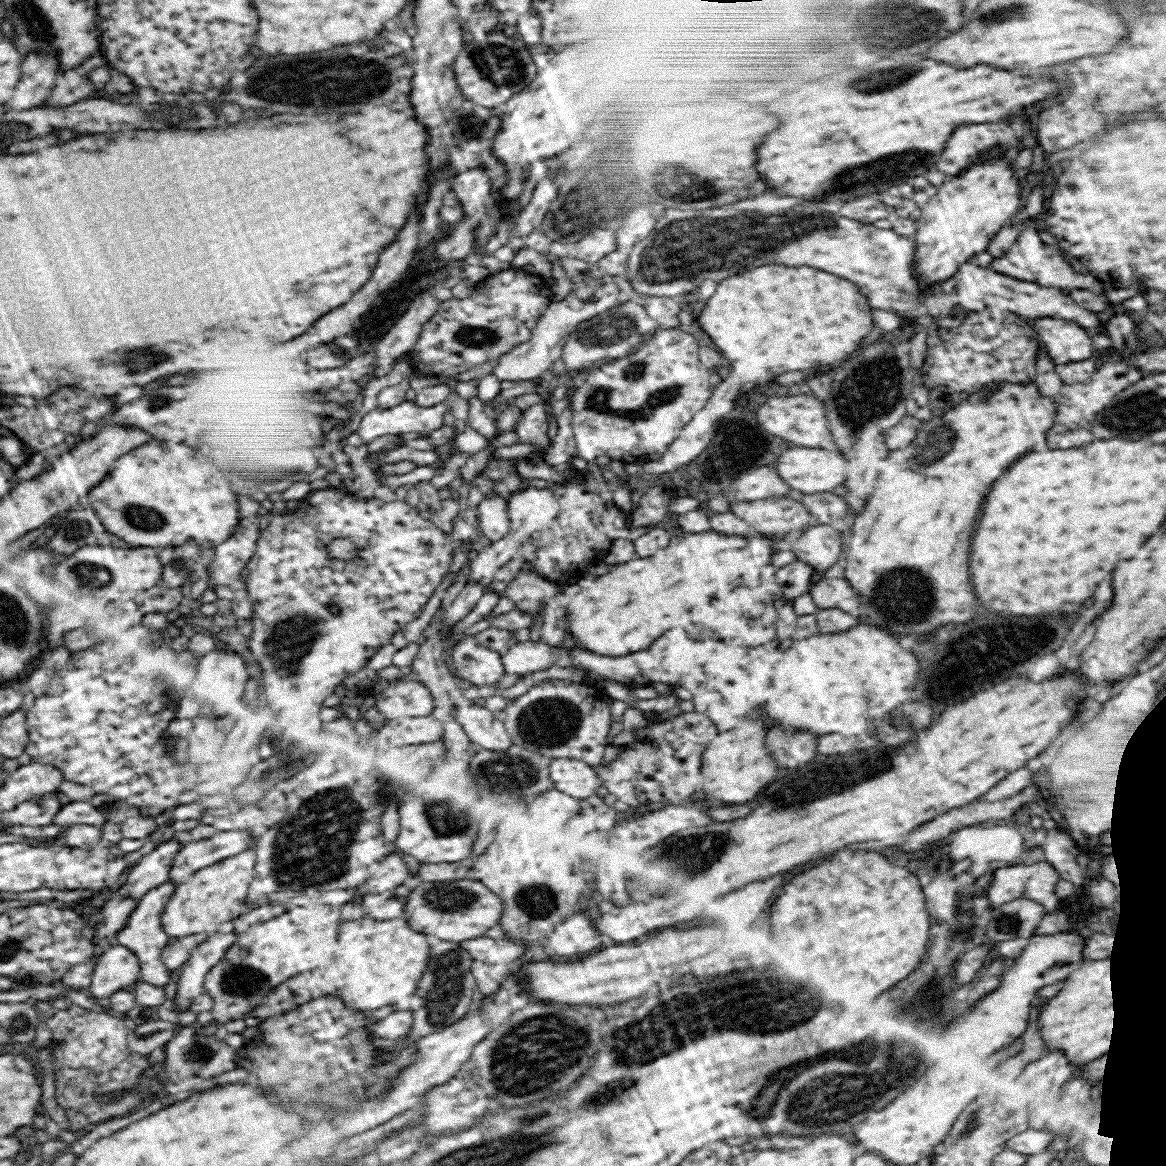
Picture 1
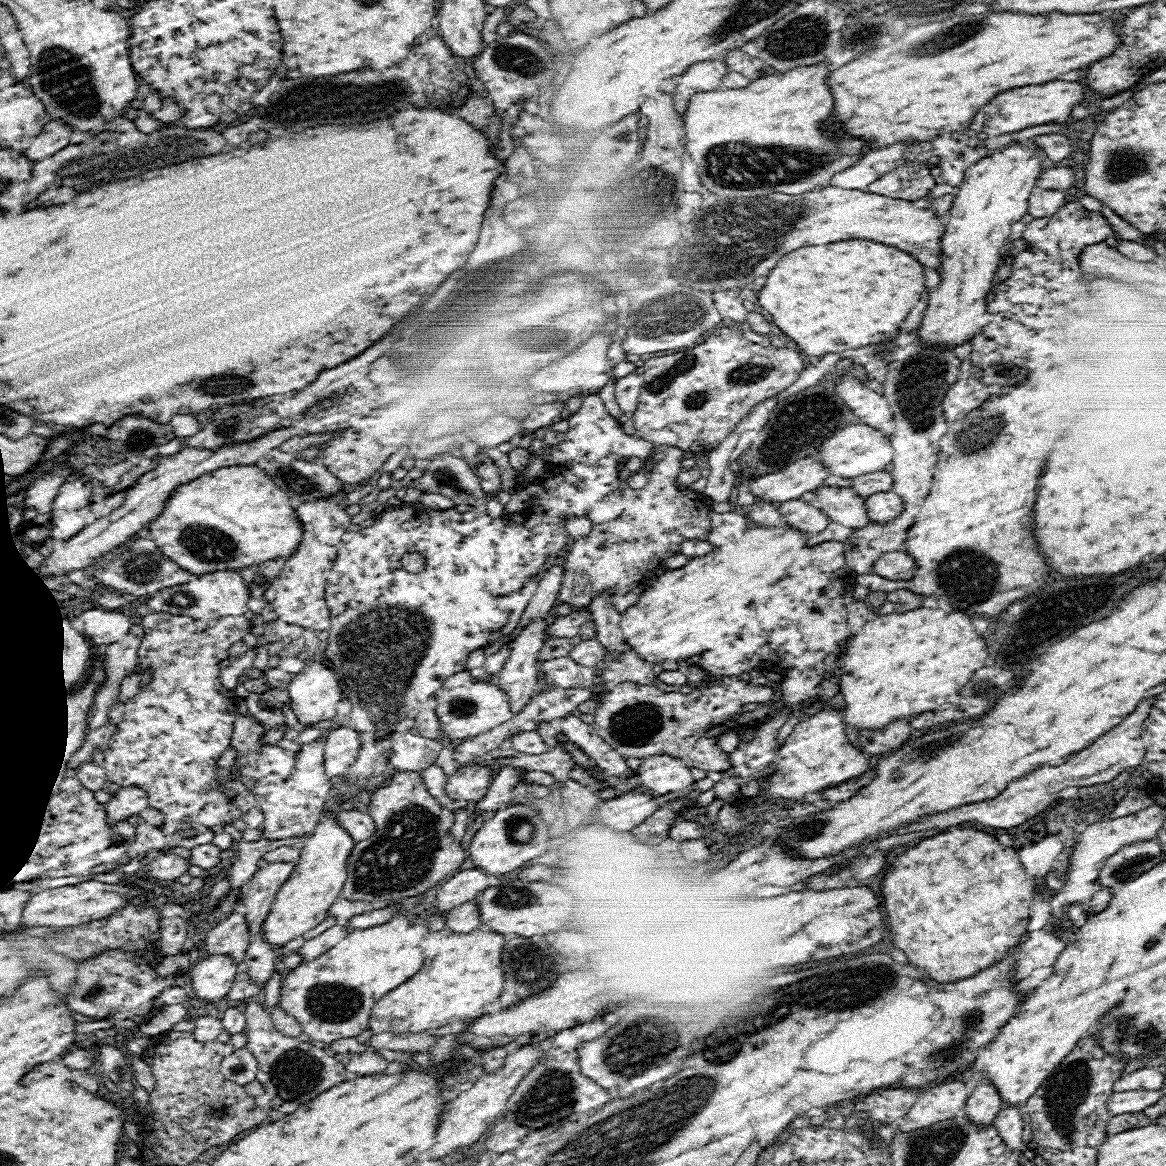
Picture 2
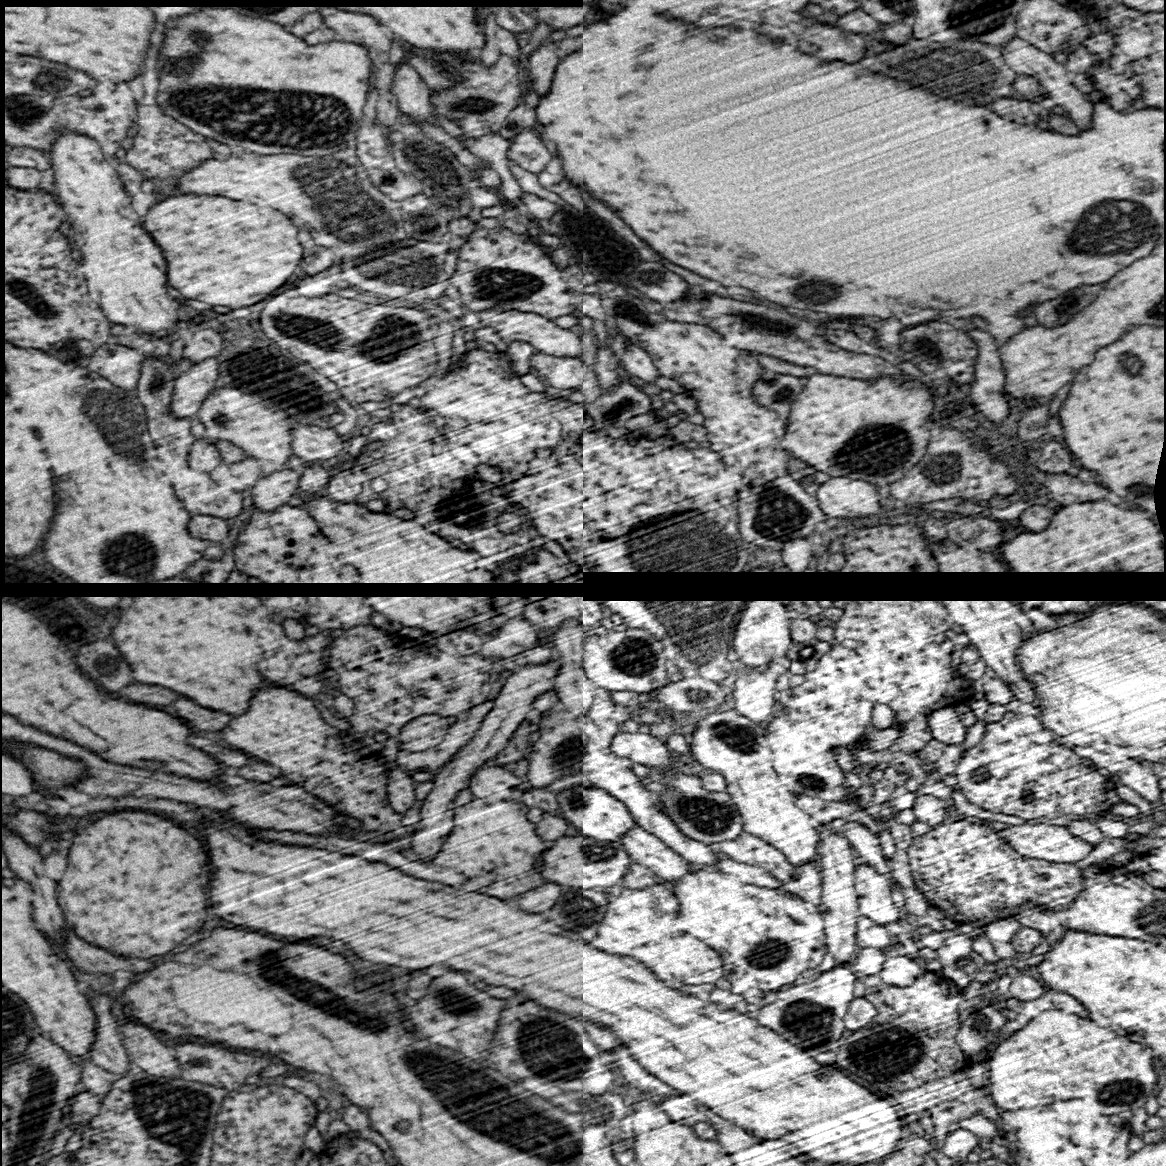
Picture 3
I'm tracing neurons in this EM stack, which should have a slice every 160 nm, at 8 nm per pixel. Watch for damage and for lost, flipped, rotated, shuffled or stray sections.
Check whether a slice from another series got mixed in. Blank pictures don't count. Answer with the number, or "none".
none

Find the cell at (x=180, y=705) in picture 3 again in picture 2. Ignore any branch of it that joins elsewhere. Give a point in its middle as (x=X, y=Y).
(x=873, y=743)

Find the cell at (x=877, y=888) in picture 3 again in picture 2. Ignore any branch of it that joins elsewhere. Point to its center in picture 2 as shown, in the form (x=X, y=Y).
(x=213, y=978)

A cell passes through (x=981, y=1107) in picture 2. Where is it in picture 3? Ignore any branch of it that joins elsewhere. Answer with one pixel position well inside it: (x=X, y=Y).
(x=108, y=1052)

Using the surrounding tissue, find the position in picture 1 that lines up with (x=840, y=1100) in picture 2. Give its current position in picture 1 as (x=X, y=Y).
(x=736, y=1131)

